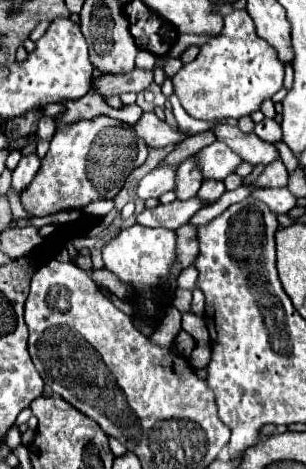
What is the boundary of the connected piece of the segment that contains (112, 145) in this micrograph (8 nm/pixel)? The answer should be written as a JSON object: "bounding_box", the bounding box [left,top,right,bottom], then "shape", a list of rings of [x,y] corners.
{"bounding_box":[20,114,148,216],"shape":[[[106,114],[62,124],[42,158],[38,174],[20,192],[20,202],[30,216],[48,216],[60,210],[80,210],[98,198],[114,198],[126,176],[146,160],[146,154],[148,148],[132,132],[132,126]]]}

